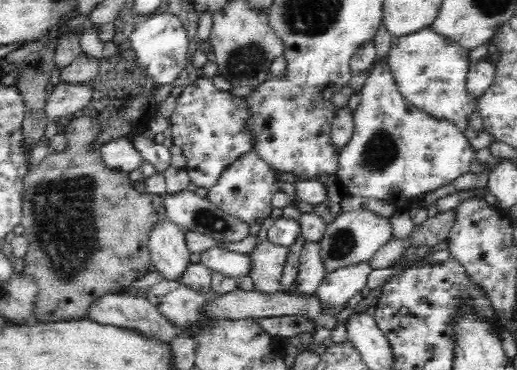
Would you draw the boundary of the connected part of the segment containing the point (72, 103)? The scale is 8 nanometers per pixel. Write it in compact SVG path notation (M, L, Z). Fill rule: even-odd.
M58 83L53 92L47 96L43 104L43 115L47 122L57 122L63 116L71 115L81 110L90 102L91 89L87 85L72 85Z

